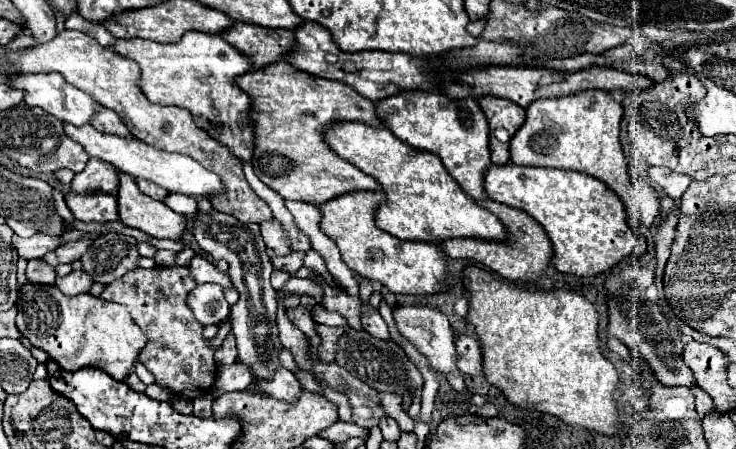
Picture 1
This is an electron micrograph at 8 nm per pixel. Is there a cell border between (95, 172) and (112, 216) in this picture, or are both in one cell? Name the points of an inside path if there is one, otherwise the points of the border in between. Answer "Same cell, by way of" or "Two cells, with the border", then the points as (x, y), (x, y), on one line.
Two cells, with the border (72, 191), (76, 194), (101, 192), (104, 194), (115, 195)

